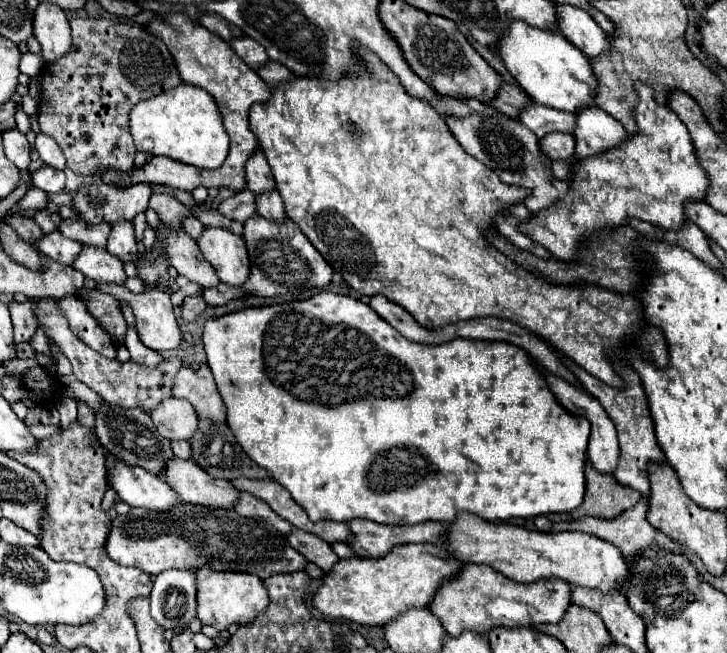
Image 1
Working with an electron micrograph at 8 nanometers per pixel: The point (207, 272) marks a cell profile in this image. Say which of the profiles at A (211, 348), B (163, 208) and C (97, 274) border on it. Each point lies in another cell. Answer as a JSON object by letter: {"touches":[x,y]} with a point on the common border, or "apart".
{"A":"apart","B":{"touches":[169,227]},"C":"apart"}

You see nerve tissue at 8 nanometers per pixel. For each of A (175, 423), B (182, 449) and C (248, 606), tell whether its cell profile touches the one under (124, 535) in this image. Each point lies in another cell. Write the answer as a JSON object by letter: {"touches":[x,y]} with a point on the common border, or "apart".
{"A":"apart","B":"apart","C":{"touches":[231,570]}}

